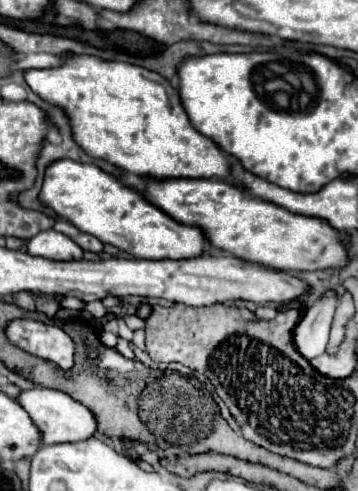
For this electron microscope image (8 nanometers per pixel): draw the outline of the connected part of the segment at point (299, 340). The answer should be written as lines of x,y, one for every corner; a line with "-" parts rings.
325,293
319,301
305,309
303,317
293,329
293,343
305,359
313,359
325,353
333,311
337,299
333,293

